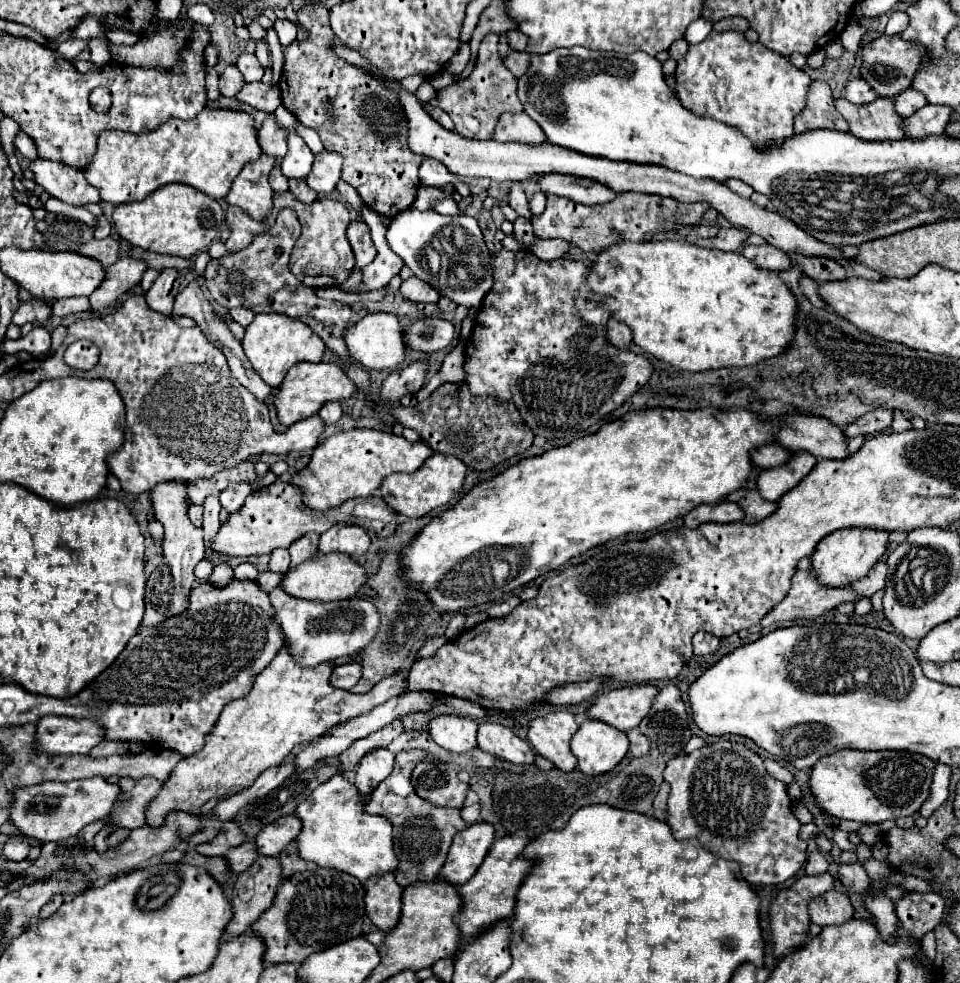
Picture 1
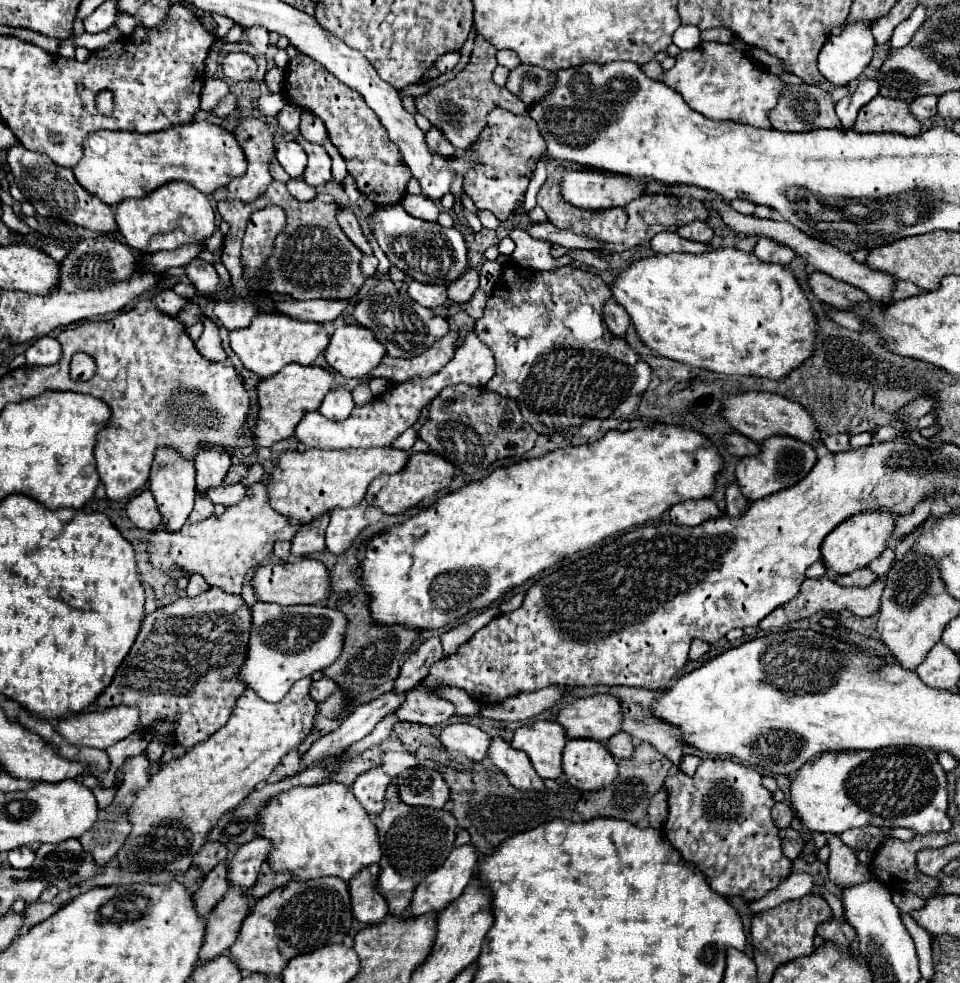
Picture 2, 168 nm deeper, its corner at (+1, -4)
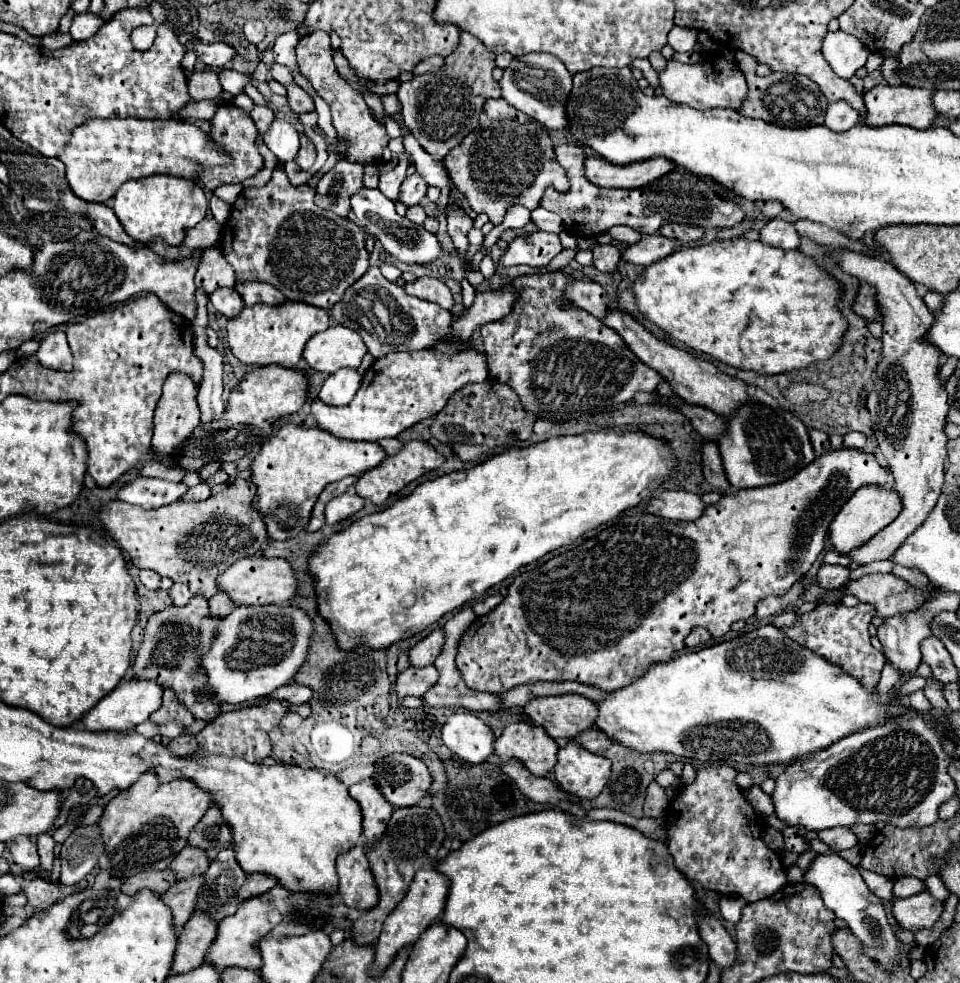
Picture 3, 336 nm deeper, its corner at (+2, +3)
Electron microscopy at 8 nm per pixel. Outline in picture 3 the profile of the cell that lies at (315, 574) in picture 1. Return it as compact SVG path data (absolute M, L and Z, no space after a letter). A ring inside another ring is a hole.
M256 554L234 562L224 574L218 576L218 584L236 604L288 604L288 600L296 596L298 574L284 558L266 558Z

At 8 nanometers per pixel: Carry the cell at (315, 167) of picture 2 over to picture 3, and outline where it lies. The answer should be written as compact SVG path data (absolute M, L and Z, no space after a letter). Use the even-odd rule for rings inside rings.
M300 134L300 142L302 142L302 146L300 146L296 162L298 162L300 168L308 170L316 162L316 148L314 148L314 144L304 134Z

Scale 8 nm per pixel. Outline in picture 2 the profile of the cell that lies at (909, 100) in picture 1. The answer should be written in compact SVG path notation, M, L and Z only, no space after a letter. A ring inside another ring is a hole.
M925 95L925 97L917 97L913 103L911 103L911 111L913 115L923 121L923 119L929 119L929 117L935 117L937 115L937 95Z

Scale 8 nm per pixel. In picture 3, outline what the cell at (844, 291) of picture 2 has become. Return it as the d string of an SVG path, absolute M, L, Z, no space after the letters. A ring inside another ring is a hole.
M864 284L858 288L858 294L856 294L856 300L854 300L854 306L852 310L860 316L864 316L866 320L878 320L880 318L880 312L878 312L878 304L876 304L876 292L872 286Z

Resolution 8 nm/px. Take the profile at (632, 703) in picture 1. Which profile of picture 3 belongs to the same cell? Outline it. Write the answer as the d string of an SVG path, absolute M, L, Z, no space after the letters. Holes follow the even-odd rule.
M542 696L524 706L524 714L538 726L544 726L546 732L558 738L576 738L582 730L594 728L598 718L598 704L580 696Z

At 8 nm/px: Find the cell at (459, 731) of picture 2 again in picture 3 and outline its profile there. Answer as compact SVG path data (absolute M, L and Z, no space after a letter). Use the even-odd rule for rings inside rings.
M452 714L442 726L442 740L456 756L470 764L480 764L494 754L494 734L474 714Z

